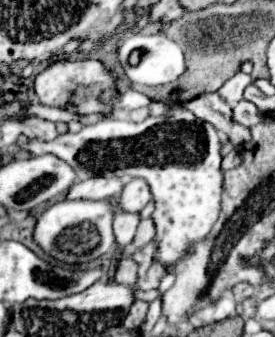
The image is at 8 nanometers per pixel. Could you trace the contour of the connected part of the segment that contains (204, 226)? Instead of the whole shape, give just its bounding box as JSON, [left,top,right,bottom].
[18,106,222,266]

